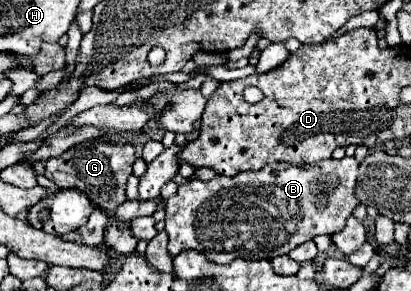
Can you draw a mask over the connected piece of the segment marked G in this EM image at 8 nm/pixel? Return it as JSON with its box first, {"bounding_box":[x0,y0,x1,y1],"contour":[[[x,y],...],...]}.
{"bounding_box":[45,140,135,212],"contour":[[[85,140],[77,146],[71,146],[57,158],[45,162],[45,176],[55,182],[59,188],[77,188],[85,192],[101,210],[113,212],[119,204],[125,202],[125,184],[135,162],[133,144],[111,144],[103,140]]]}

